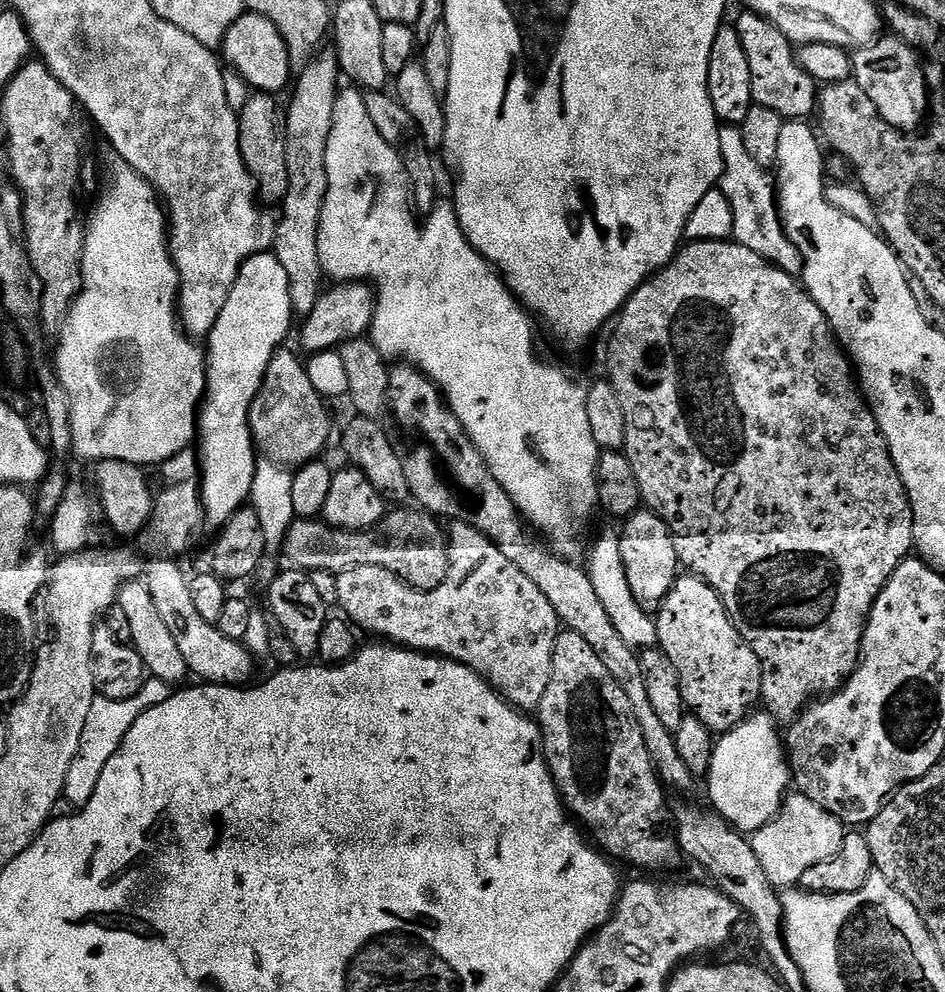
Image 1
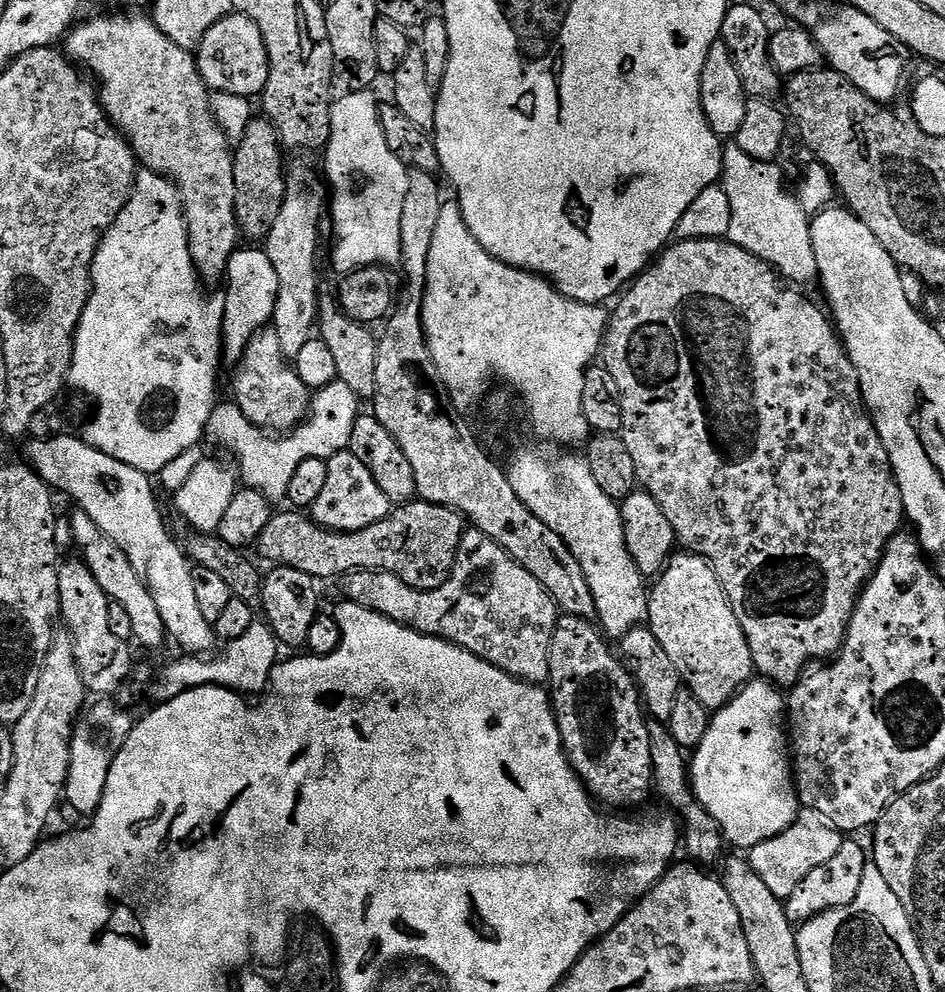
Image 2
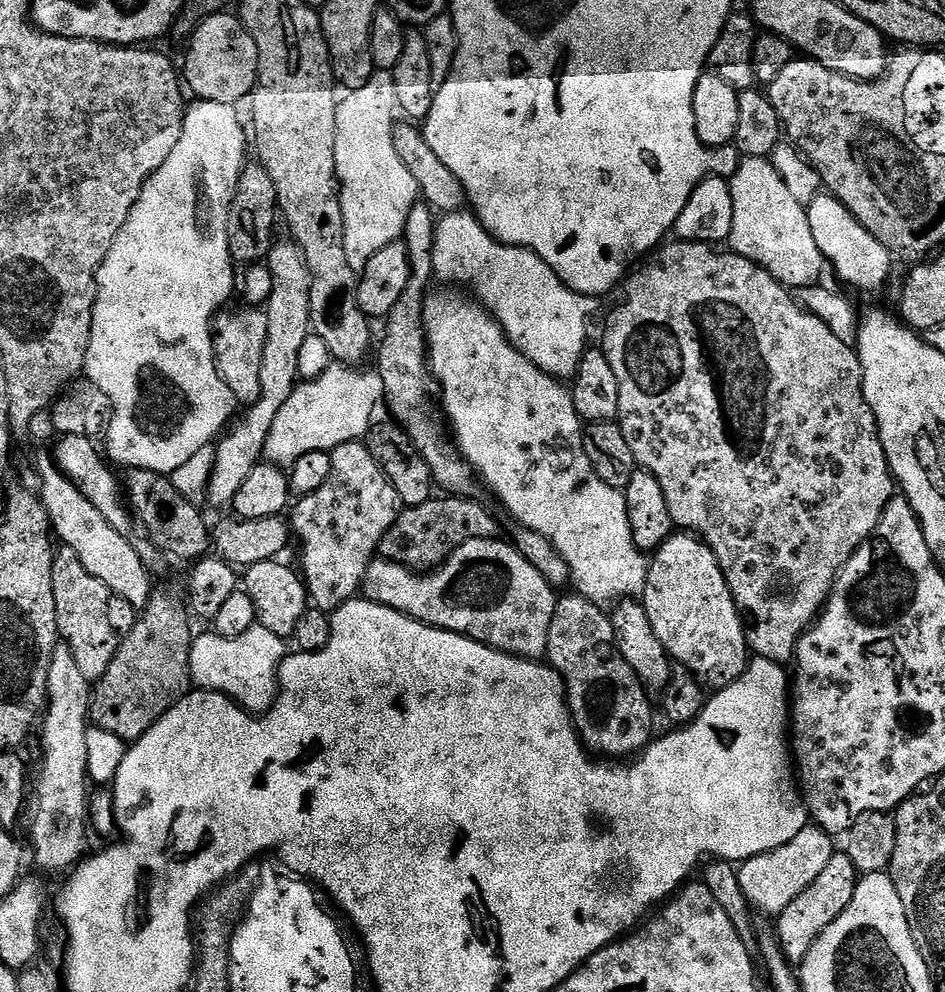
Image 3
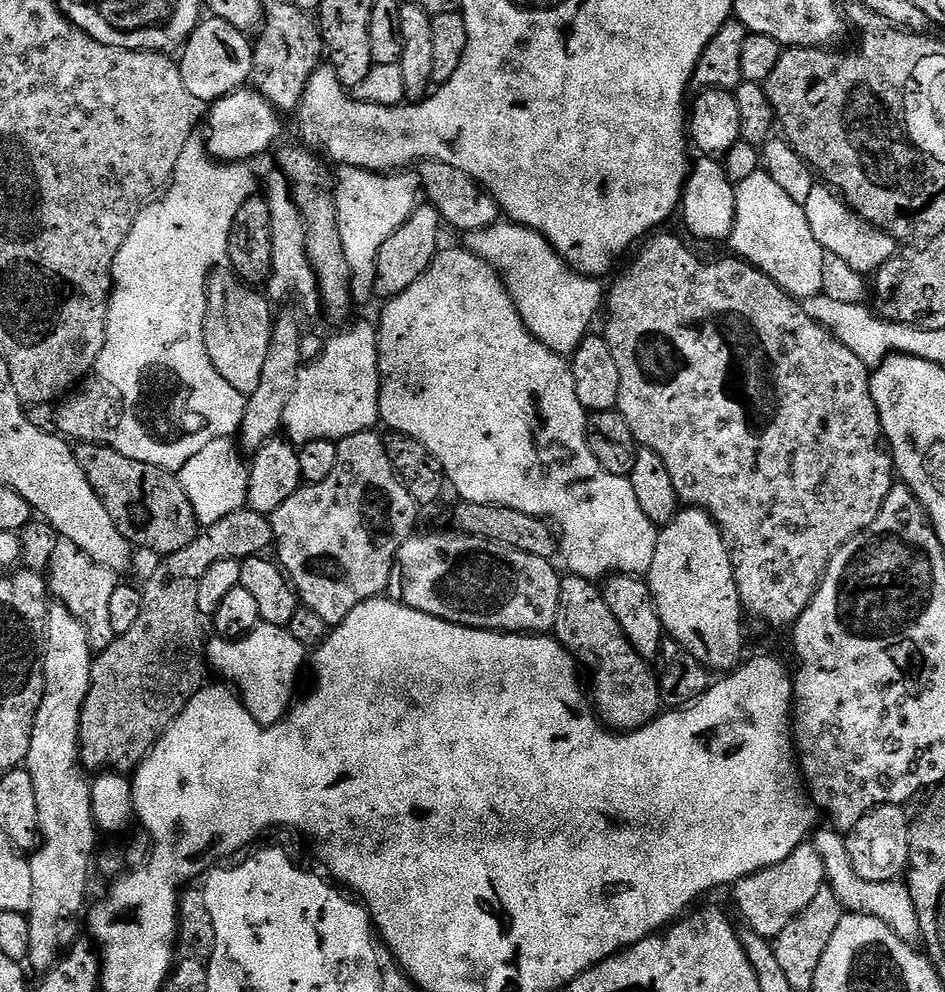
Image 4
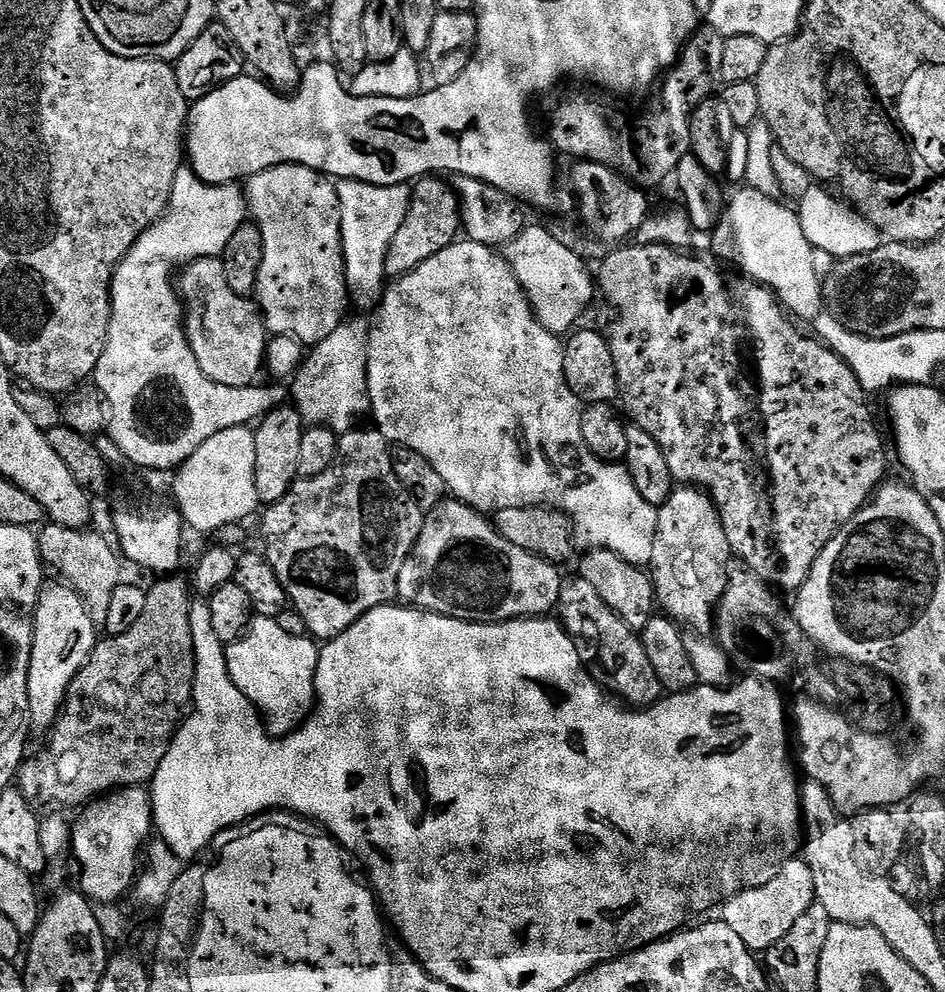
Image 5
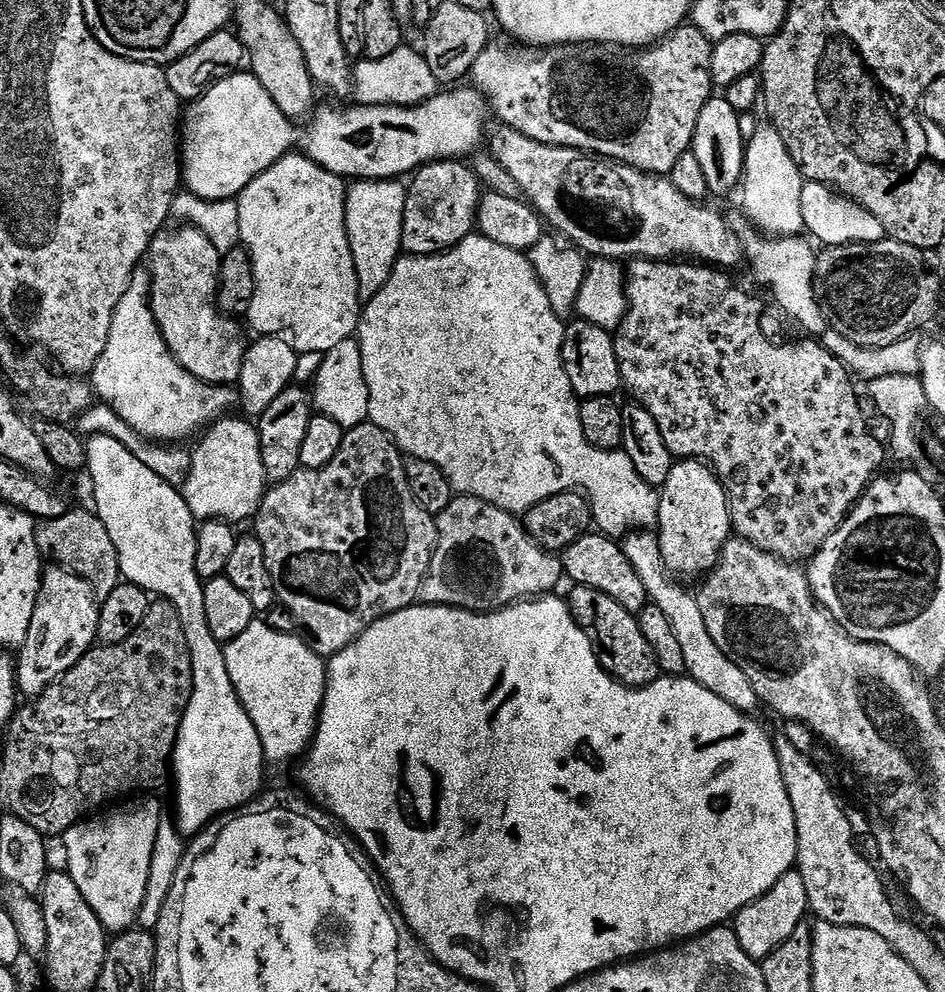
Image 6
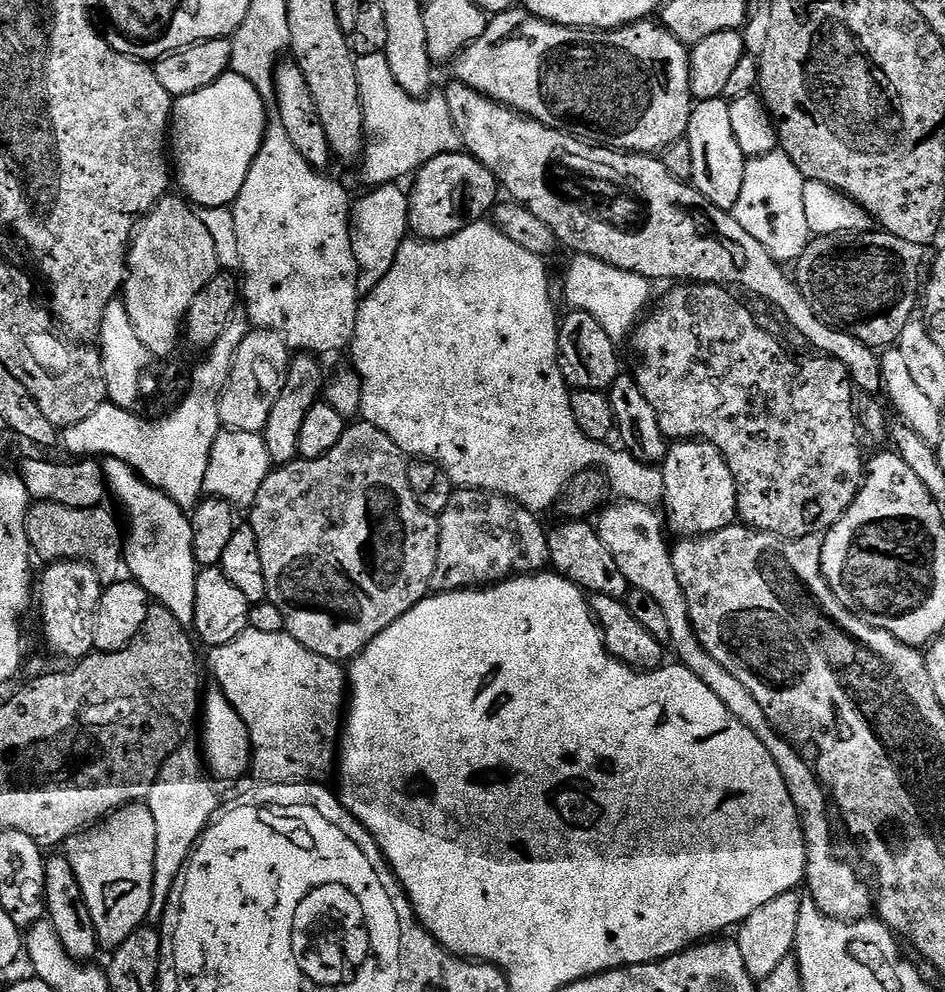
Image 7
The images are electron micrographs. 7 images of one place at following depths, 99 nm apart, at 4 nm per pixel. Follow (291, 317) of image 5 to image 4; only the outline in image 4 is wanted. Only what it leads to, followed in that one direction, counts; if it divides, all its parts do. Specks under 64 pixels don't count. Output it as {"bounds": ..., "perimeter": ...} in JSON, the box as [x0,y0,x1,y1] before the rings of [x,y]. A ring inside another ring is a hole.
{"bounds":[266,170,318,311],"perimeter":[[[273,170],[269,174],[266,199],[270,208],[270,230],[272,231],[272,275],[266,281],[267,295],[273,301],[304,300],[306,311],[317,311],[318,289],[316,275],[306,254],[305,222],[298,206],[292,201],[292,190],[283,172]]]}

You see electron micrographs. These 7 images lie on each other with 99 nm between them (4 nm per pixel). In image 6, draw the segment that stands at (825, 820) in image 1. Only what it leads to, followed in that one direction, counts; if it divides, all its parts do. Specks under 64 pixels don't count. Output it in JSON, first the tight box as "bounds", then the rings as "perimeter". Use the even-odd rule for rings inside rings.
{"bounds":[734,870,809,962],"perimeter":[[[793,870],[782,874],[782,878],[778,878],[766,894],[762,894],[762,898],[750,902],[739,912],[734,918],[734,931],[742,950],[746,950],[752,960],[763,962],[769,954],[778,950],[778,946],[782,946],[782,942],[786,942],[786,938],[790,938],[790,934],[794,934],[797,926],[805,923],[809,912],[806,882],[802,882],[799,871]]]}

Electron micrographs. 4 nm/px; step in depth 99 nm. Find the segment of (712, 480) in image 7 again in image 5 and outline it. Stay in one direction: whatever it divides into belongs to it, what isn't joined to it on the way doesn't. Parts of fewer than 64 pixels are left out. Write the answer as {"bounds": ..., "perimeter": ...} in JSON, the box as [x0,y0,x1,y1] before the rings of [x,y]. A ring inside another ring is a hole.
{"bounds":[650,486,730,634],"perimeter":[[[680,486],[677,487],[671,494],[665,504],[659,505],[658,508],[658,530],[654,538],[654,554],[652,555],[652,563],[650,565],[650,575],[652,578],[652,585],[656,587],[656,603],[667,615],[671,616],[677,624],[683,626],[685,629],[693,628],[693,633],[708,634],[714,628],[714,613],[719,605],[722,594],[728,585],[728,578],[730,575],[730,567],[728,568],[728,560],[730,561],[730,549],[728,546],[728,539],[726,538],[726,530],[722,526],[722,518],[720,517],[720,509],[716,507],[712,497],[707,492],[695,486]]]}

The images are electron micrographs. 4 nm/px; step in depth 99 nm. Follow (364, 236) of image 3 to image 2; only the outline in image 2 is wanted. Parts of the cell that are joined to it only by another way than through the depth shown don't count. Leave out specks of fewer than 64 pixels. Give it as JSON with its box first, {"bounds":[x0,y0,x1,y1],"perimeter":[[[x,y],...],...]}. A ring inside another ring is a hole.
{"bounds":[322,90,410,274],"perimeter":[[[372,90],[367,92],[345,92],[339,97],[338,102],[333,103],[330,147],[326,148],[322,154],[324,156],[324,172],[328,175],[326,184],[328,188],[329,186],[332,187],[332,194],[330,190],[330,220],[332,216],[332,232],[336,235],[336,245],[332,248],[332,264],[340,271],[340,274],[356,272],[359,268],[396,266],[399,265],[400,255],[402,254],[402,201],[406,199],[410,169],[396,157],[394,150],[390,150],[390,146],[386,142],[386,134],[382,134],[382,122],[380,121],[381,101],[379,99],[376,100],[374,93],[375,91]]]}

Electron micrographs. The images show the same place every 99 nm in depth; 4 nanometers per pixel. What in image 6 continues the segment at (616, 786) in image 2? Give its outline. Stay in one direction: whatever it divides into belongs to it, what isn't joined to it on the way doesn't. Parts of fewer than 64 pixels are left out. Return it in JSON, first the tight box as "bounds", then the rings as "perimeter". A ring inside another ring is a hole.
{"bounds":[566,584,662,688],"perimeter":[[[585,584],[575,585],[571,590],[573,592],[566,596],[568,608],[580,629],[590,638],[600,665],[628,688],[645,688],[659,680],[662,675],[660,663],[642,634],[639,619],[628,612],[626,606],[618,606],[614,598],[602,594],[602,590],[594,590]]]}

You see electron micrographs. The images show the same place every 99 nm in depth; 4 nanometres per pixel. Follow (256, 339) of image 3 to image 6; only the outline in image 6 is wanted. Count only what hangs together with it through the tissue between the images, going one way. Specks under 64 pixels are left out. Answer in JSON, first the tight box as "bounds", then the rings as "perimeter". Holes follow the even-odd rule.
{"bounds":[146,226,246,385],"perimeter":[[[180,226],[177,232],[168,231],[164,230],[153,236],[152,246],[146,257],[146,268],[150,273],[150,307],[162,338],[173,358],[194,378],[207,384],[235,385],[242,372],[246,341],[244,342],[243,330],[236,325],[239,323],[233,317],[225,316],[216,307],[222,253],[197,228]]]}

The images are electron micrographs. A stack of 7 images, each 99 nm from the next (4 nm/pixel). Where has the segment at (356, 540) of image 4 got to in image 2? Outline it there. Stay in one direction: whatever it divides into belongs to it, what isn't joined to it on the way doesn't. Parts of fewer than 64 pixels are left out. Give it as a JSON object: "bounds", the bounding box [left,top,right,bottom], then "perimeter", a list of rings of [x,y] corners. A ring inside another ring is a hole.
{"bounds":[310,450,393,532],"perimeter":[[[351,450],[334,454],[326,466],[326,483],[318,502],[314,502],[310,515],[316,523],[333,532],[357,532],[382,518],[392,511],[393,504],[386,494],[382,494],[378,482],[374,482],[374,474],[362,466],[358,458],[354,458]]]}

